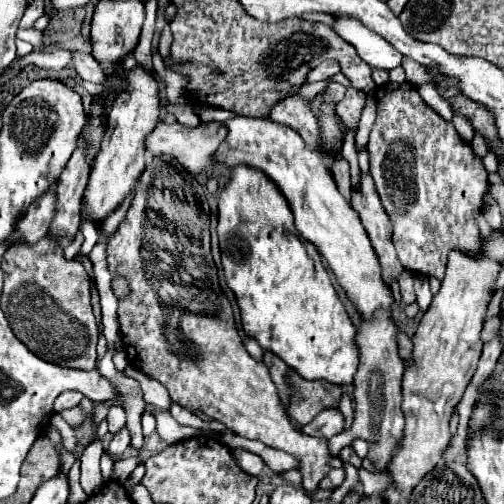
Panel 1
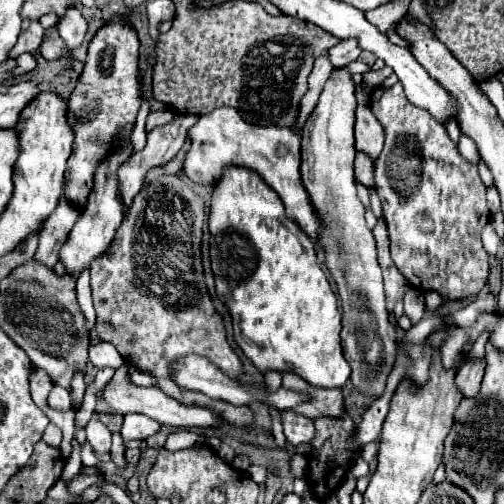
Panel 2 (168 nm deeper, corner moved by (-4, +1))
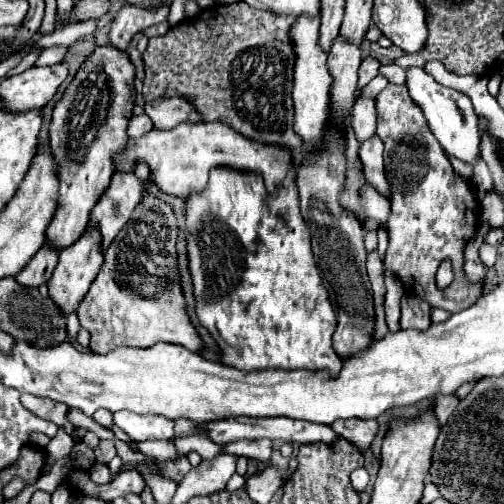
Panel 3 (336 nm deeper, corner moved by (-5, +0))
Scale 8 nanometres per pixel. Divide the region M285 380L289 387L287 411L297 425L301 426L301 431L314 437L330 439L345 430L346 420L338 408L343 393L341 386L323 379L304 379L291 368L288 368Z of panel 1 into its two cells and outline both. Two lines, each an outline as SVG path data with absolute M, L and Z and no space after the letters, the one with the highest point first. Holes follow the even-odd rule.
M291 368L285 380L289 387L287 411L298 426L310 423L322 410L338 408L343 393L341 386L323 379L304 379Z
M340 408L322 410L314 416L314 420L304 426L301 431L314 437L330 439L345 430L346 420L340 412Z

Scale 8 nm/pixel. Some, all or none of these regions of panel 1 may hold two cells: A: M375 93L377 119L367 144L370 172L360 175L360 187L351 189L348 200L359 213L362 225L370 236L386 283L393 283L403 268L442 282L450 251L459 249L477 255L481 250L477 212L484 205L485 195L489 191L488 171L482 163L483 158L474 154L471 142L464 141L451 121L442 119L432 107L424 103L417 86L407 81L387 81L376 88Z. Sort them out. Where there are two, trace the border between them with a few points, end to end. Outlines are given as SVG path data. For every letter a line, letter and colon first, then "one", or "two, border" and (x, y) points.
A: two, border (369, 173), (373, 179), (383, 209), (391, 223), (390, 237), (397, 259), (403, 267)

